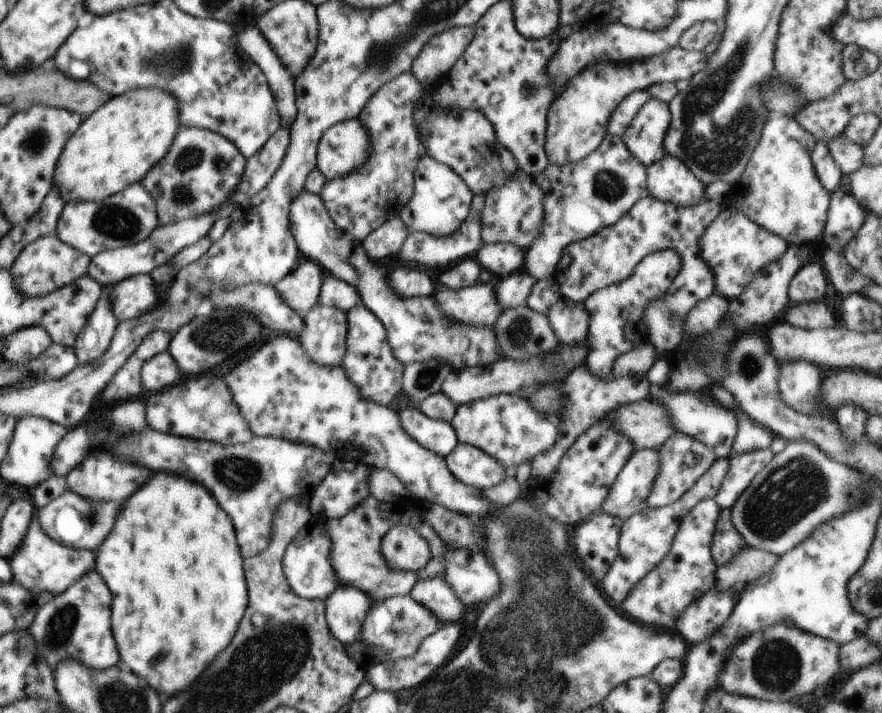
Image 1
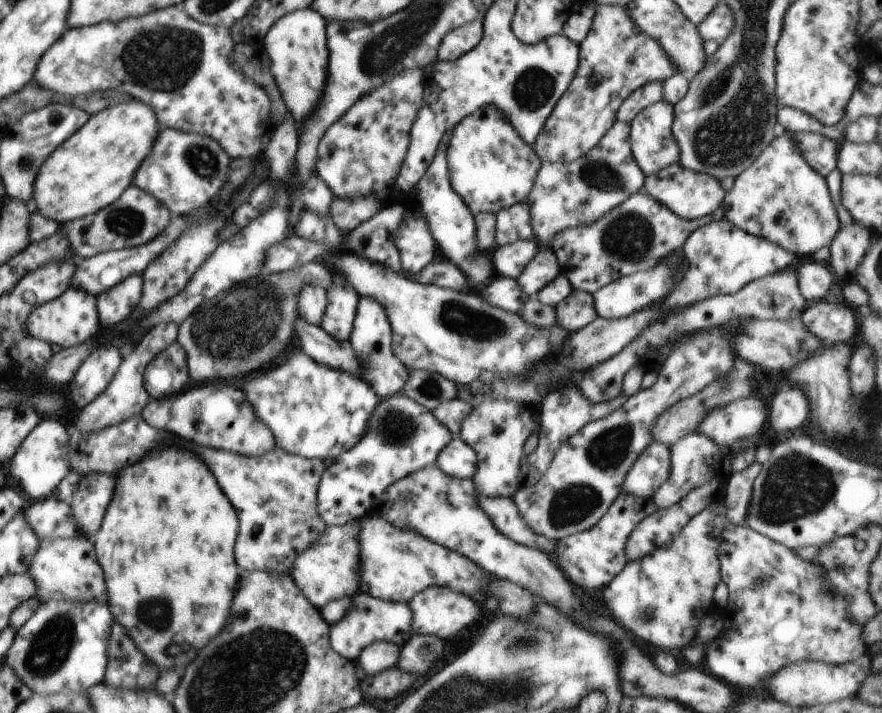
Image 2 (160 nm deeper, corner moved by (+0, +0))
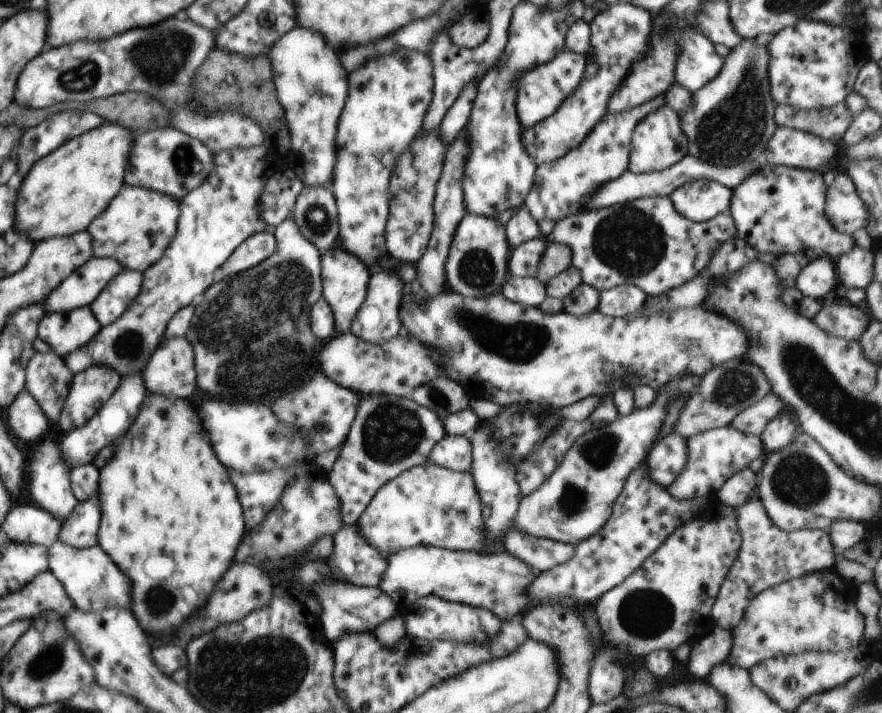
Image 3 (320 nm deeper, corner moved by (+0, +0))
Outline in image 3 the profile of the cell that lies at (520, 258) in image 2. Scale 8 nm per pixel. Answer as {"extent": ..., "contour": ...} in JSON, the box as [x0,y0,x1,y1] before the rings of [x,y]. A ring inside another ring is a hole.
{"extent":[509,237,547,277],"contour":[[[543,237],[533,238],[511,249],[509,258],[510,277],[535,277],[540,259],[547,249],[547,240]]]}

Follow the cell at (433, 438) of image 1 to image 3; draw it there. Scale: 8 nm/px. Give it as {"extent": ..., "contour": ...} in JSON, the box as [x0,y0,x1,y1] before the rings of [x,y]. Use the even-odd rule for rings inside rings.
{"extent":[328,394,446,525],"contour":[[[379,394],[361,400],[340,454],[328,472],[340,501],[343,524],[356,525],[378,489],[389,480],[429,462],[432,447],[446,434],[442,419],[412,398]]]}

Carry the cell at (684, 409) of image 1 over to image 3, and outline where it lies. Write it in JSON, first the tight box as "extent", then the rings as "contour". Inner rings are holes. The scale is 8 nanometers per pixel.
{"extent":[730,392,790,436],"contour":[[[771,392],[760,399],[760,402],[737,414],[730,425],[740,432],[760,436],[766,425],[784,412],[790,411],[783,400]]]}

